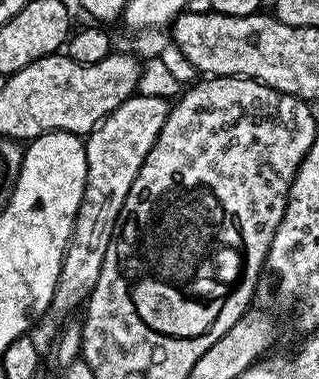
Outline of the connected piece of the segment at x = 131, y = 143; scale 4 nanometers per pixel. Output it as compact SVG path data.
M133 95L128 97L114 111L104 116L103 121L87 134L84 141L86 151L86 187L82 195L82 203L78 207L78 215L74 219L72 234L62 259L62 271L58 275L58 283L54 287L54 299L51 312L70 313L76 307L83 306L88 296L98 283L98 274L102 272L102 259L106 259L106 247L110 247L112 232L116 226L118 215L126 203L126 195L130 195L130 187L134 187L134 179L144 166L146 155L150 155L150 147L154 147L157 135L162 131L162 123L168 118L169 102L160 97L150 95Z

